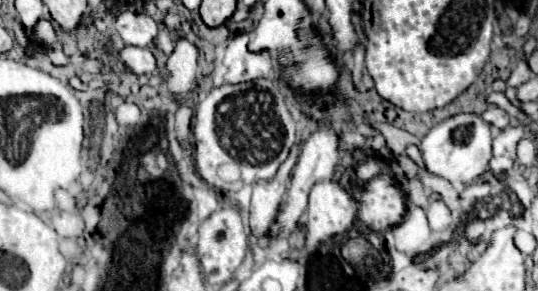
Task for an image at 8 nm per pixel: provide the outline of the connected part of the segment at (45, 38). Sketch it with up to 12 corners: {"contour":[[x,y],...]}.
{"contour":[[41,20],[29,38],[51,48],[57,42],[53,24]]}

